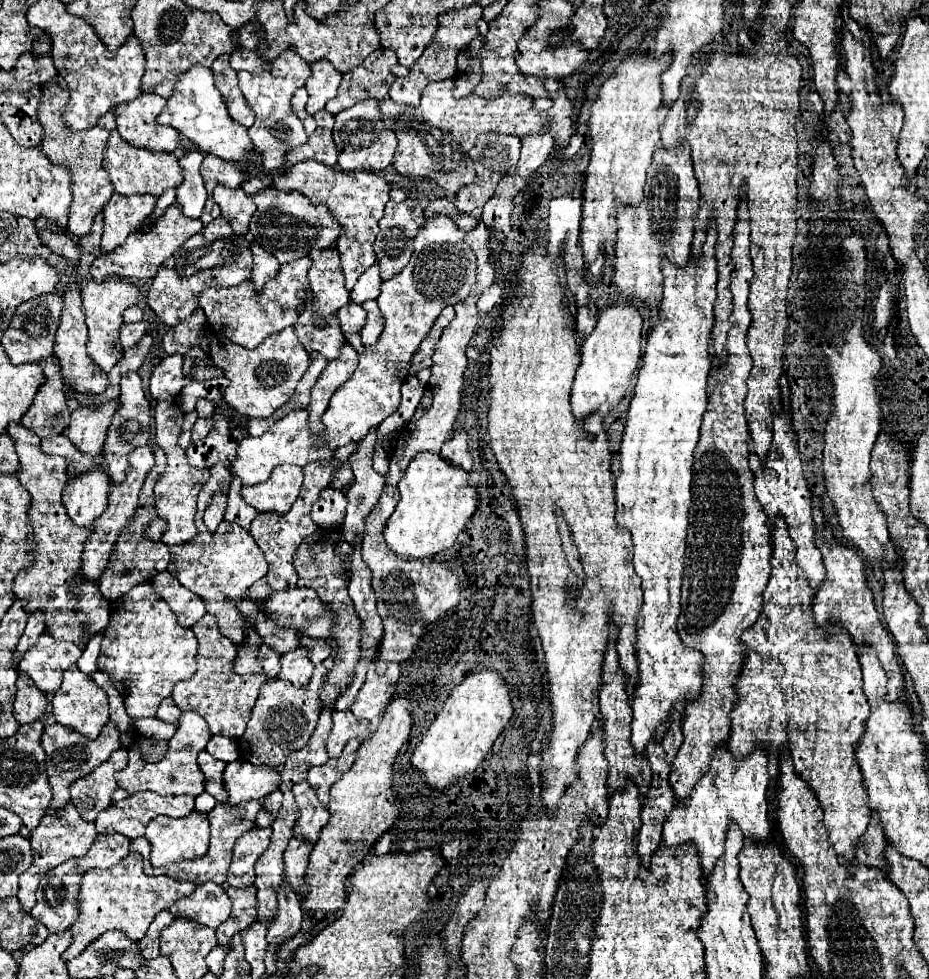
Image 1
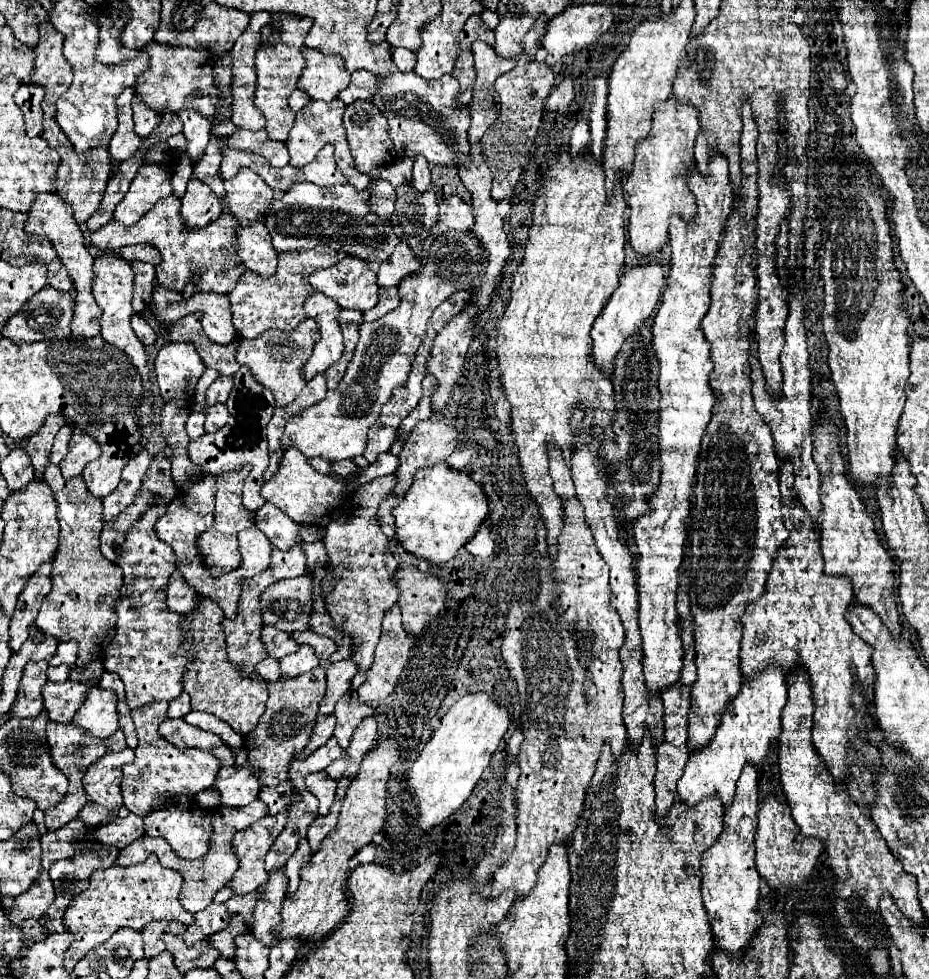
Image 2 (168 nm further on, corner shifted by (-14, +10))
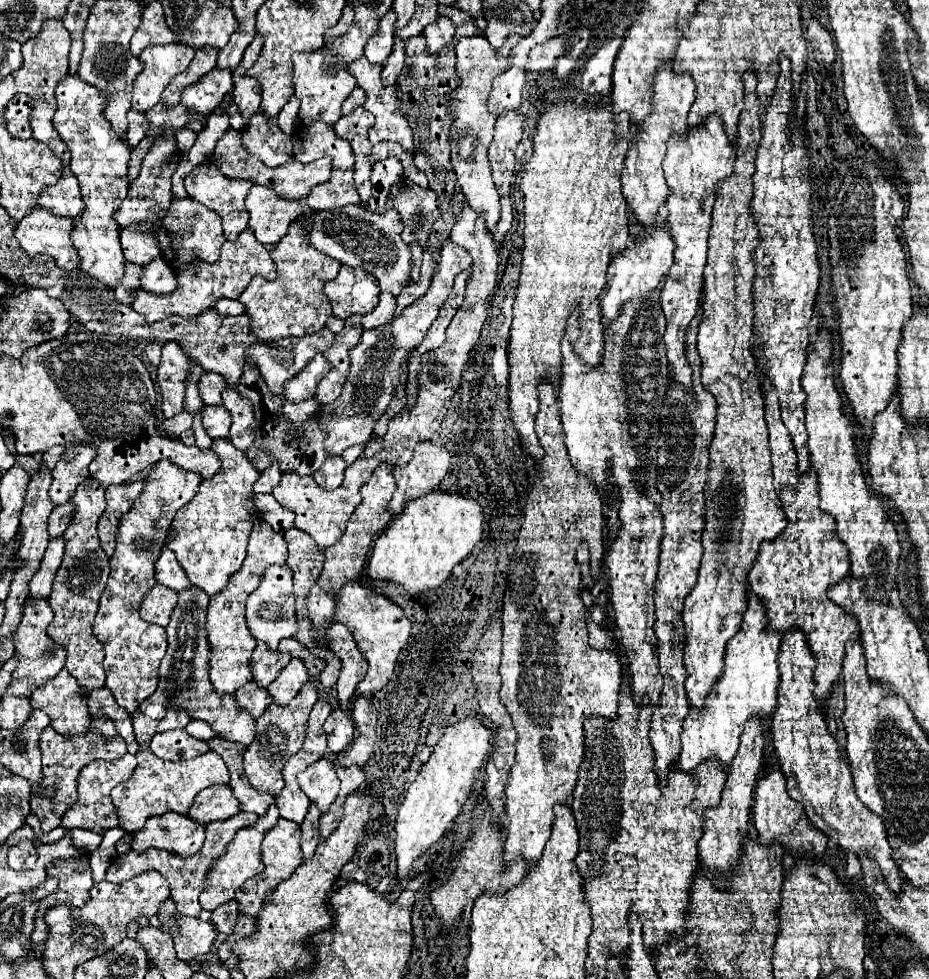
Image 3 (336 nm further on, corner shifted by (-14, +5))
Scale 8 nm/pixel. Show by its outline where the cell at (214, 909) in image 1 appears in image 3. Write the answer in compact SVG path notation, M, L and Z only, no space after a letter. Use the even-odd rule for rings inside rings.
M177 913L175 923L179 935L173 937L177 959L179 961L193 961L199 955L205 955L217 939L217 929L213 923L205 923L199 917L187 917Z

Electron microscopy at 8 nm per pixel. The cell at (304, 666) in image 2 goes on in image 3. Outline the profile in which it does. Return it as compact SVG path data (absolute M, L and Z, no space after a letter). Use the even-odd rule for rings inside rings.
M291 659L289 665L279 673L279 677L267 687L275 705L287 705L301 689L303 683L309 681L307 669L303 669L301 661Z

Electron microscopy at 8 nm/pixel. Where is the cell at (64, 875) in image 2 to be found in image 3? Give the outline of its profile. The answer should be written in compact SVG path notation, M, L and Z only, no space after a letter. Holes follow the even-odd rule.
M89 857L83 859L55 859L47 865L47 875L59 879L59 889L39 901L39 909L35 915L35 929L31 933L33 945L43 945L47 939L45 911L55 905L75 905L83 907L89 901L89 891L93 887Z

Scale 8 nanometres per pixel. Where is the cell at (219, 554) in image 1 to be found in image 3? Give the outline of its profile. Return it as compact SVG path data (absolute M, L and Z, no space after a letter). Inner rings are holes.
M167 545L163 547L159 561L155 563L155 579L157 579L157 583L161 583L173 591L187 589L187 585L191 585L187 581L187 575L183 573L181 565L177 563L175 553L171 553L171 549L167 549Z

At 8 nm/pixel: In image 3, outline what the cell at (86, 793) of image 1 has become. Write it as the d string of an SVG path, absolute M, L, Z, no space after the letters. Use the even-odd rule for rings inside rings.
M125 755L121 759L115 759L115 761L103 761L103 759L97 759L97 761L91 761L89 765L85 765L79 773L79 779L77 779L77 803L71 805L71 809L67 809L67 813L63 815L61 819L61 825L65 829L89 829L89 831L95 831L95 833L105 833L107 829L113 829L117 827L119 819L117 819L117 813L115 813L115 807L111 803L111 797L109 797L109 791L127 781L133 773L133 769L137 767L137 759L135 755ZM81 803L85 807L81 807Z

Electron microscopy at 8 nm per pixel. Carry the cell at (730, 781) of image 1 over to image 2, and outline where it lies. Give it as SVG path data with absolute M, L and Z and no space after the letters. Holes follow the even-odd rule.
M779 666L765 668L755 680L741 684L739 696L729 704L723 720L719 724L717 734L711 738L711 744L703 748L703 752L695 752L689 756L683 778L677 784L677 796L683 804L697 806L705 798L719 798L723 808L733 804L737 780L745 768L751 764L761 768L767 760L773 744L781 734L781 710L787 704L787 682Z

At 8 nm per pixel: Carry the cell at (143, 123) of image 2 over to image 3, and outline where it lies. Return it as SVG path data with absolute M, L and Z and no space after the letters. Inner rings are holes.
M131 109L131 111L127 113L127 121L129 121L129 127L127 127L125 139L127 139L127 143L129 143L131 147L137 147L139 141L147 135L147 129L149 129L147 119L145 119L145 115L143 115L141 111L133 111L133 109Z

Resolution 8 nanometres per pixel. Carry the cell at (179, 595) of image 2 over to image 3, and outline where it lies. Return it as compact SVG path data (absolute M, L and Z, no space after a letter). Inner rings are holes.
M157 583L155 589L149 589L145 599L141 601L139 615L149 623L165 627L171 617L173 605L175 605L175 591Z

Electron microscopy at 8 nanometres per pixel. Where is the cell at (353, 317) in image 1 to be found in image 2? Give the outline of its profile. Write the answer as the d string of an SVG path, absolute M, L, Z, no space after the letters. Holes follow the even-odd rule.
M345 256L331 268L315 270L309 276L309 284L345 310L363 314L377 304L379 286L375 284L375 272L357 256Z

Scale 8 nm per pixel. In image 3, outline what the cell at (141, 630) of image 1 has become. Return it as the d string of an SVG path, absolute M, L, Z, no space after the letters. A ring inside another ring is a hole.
M161 459L147 475L147 485L143 487L139 499L135 499L129 513L119 519L119 533L115 537L117 547L109 559L111 573L99 599L93 633L103 643L105 651L105 687L113 693L117 705L127 713L135 713L139 703L155 693L159 663L167 649L165 629L139 617L139 601L147 595L147 589L155 585L155 561L165 545L167 529L175 513L195 497L199 483L199 473L183 471L177 465L171 465L171 461Z

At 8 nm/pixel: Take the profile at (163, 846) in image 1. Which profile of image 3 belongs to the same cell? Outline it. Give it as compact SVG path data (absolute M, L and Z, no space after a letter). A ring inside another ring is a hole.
M165 813L163 817L151 817L151 821L147 821L147 825L139 833L133 835L131 849L137 853L145 853L147 849L165 849L181 857L191 857L201 849L203 841L205 841L205 825L191 821L187 815Z

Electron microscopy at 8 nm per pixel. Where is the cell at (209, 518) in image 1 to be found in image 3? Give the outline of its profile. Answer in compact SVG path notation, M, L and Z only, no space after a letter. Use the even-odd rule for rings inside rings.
M229 437L213 439L211 449L221 461L221 471L211 479L201 481L193 501L177 511L171 523L171 533L167 535L167 547L177 555L189 581L201 587L207 595L219 593L247 555L247 537L257 521L253 483L259 479L259 471L253 469L243 451L231 445Z

